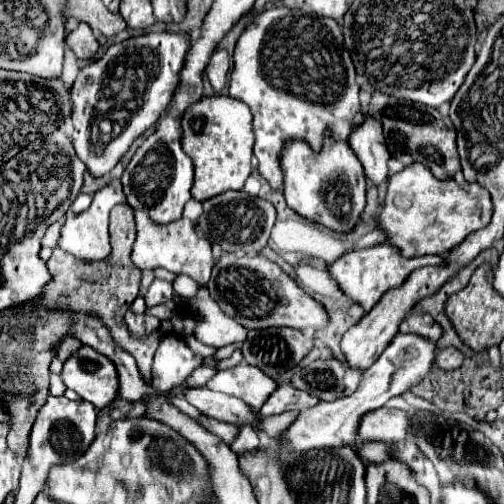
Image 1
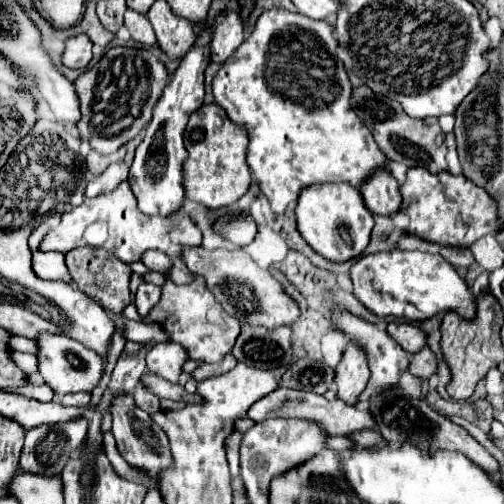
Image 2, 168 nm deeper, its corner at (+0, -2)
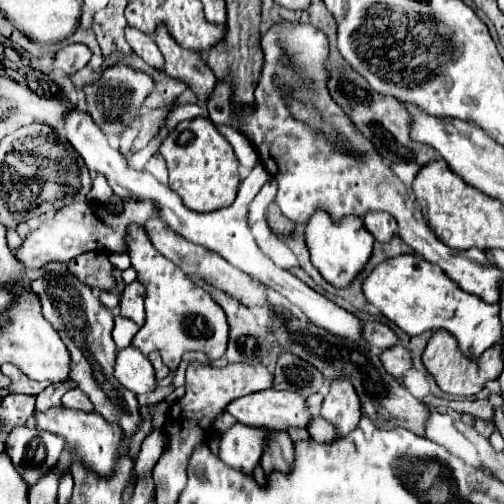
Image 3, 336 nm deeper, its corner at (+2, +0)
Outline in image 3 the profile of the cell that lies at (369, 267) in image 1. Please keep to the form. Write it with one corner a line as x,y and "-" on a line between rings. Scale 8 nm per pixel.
404,254
382,262
364,280
362,290
366,300
406,334
418,336
422,332
446,330
456,338
460,352
470,360
478,360
488,348
502,342
500,306
486,304
482,298
466,294
442,272
442,268
426,262
416,254

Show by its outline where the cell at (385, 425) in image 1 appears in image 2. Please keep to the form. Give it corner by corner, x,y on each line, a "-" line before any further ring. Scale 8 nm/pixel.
276,388
272,394
264,396
252,408
248,410
248,418
254,422
268,420
268,418
308,418
308,420
320,420
324,428
328,428
330,436
350,436
358,430
374,430
378,428
372,412
368,406
362,404
346,404
344,400
326,400
324,396
318,396
314,392
304,390
290,390
290,388

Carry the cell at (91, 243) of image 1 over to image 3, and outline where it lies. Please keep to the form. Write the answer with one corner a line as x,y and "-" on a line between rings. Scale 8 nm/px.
74,202
64,208
60,208
54,216
46,218
40,222
38,228
34,228
22,244
16,248
14,256
28,268
28,270
38,270
50,260
62,260
70,262
78,254
84,252
126,252
124,248
124,236
126,236
126,226
146,222
146,218
158,216
154,210
152,202
124,202
124,212
120,216
108,214
106,206
90,206
88,202

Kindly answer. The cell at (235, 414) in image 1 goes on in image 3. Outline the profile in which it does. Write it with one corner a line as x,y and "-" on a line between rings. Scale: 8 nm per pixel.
134,346
116,352
114,378
134,394
152,392
156,388
154,368
150,366
150,360

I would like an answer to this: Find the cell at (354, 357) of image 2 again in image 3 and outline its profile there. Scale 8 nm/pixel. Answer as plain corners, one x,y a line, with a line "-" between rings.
338,380
330,384
330,392
324,396
320,414
336,428
336,440
346,438
352,430
356,430
362,412
350,380

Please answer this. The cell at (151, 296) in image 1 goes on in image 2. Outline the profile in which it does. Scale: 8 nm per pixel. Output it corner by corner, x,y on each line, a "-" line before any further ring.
150,282
140,284
140,288
138,288
136,296
134,296
134,304
136,304
138,312
140,312
142,316
146,316
146,314
158,304
160,294
162,294
162,292
160,292
160,286
150,284

